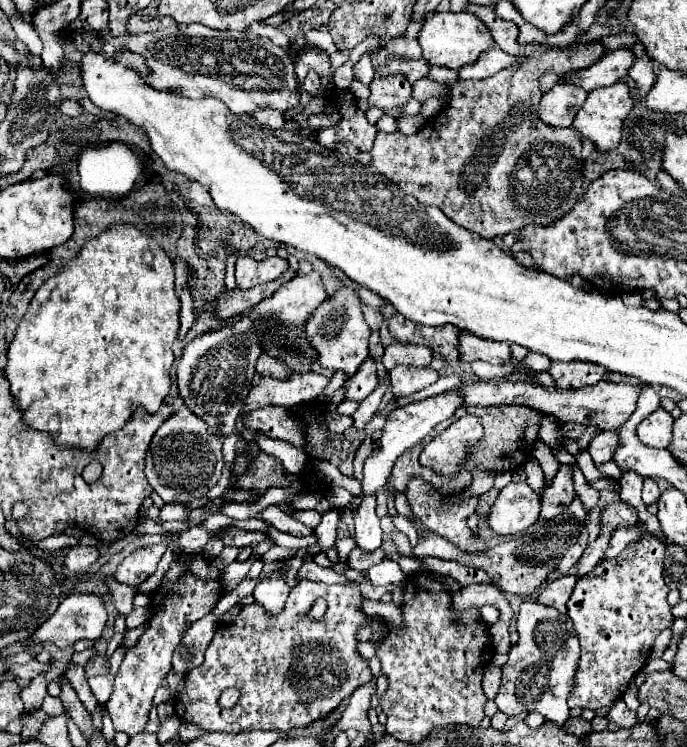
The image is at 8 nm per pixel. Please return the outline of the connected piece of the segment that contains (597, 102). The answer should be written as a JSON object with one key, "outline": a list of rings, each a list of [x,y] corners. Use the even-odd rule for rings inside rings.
{"outline":[[[614,83],[610,87],[602,87],[596,89],[588,95],[586,103],[580,107],[580,111],[574,117],[572,127],[588,141],[592,141],[596,145],[596,151],[600,153],[608,153],[618,149],[620,139],[622,139],[622,121],[626,119],[626,115],[632,109],[632,97],[630,97],[630,89],[626,83]]]}

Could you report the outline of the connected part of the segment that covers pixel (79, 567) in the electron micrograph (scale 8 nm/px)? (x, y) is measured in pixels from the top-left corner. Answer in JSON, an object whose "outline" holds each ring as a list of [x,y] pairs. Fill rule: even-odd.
{"outline":[[[76,545],[70,547],[66,553],[66,567],[70,571],[84,571],[88,569],[96,559],[100,557],[98,553],[98,545]]]}

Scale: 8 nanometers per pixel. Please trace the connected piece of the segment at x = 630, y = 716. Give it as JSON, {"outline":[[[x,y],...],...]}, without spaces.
{"outline":[[[618,699],[618,701],[612,705],[612,709],[610,709],[610,713],[608,713],[608,719],[610,719],[612,723],[616,723],[618,727],[626,727],[626,729],[630,729],[630,727],[634,727],[636,723],[640,723],[636,711],[630,711],[622,699]]]}

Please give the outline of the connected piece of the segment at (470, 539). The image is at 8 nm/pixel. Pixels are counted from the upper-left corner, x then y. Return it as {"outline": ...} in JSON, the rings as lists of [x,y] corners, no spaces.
{"outline":[[[412,477],[410,483],[408,483],[408,491],[406,491],[406,497],[408,497],[408,505],[412,509],[412,515],[414,515],[414,521],[418,523],[416,531],[430,531],[430,533],[436,533],[444,539],[448,539],[450,543],[454,543],[460,551],[466,551],[466,553],[474,553],[474,555],[482,555],[488,551],[488,547],[484,545],[484,541],[480,541],[472,529],[468,529],[468,517],[476,511],[476,505],[478,505],[478,497],[468,497],[464,499],[462,503],[454,503],[454,505],[446,505],[446,497],[440,495],[438,491],[432,491],[432,483],[424,483],[424,479],[420,477]]]}

